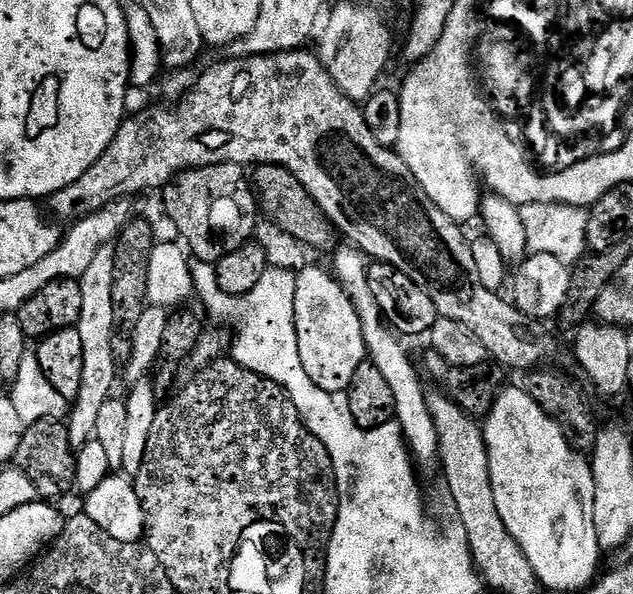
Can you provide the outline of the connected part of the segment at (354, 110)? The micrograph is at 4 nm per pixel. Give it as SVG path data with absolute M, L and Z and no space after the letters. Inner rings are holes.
M295 50L292 52L275 52L269 56L229 58L230 60L224 64L216 64L208 69L195 82L194 89L190 93L187 91L181 97L183 100L175 108L150 108L147 112L140 113L139 116L131 115L123 120L116 138L112 138L108 150L104 150L104 154L100 154L100 158L96 158L96 162L92 167L84 170L84 174L80 174L80 178L76 178L76 182L64 186L64 190L60 190L49 197L48 204L50 204L51 210L59 216L59 218L57 217L59 221L70 220L69 222L77 222L84 219L85 216L96 214L101 208L107 208L116 200L134 198L137 192L146 192L149 188L162 190L174 177L178 177L182 172L186 172L191 168L216 166L217 163L236 163L243 166L275 164L281 168L287 168L292 174L296 174L296 178L304 186L304 190L308 190L308 194L318 203L318 209L325 214L326 219L334 225L341 235L343 232L350 239L347 241L351 245L356 246L359 252L365 254L371 261L391 264L396 270L408 274L408 278L412 278L412 282L416 282L416 286L420 286L420 290L424 290L424 294L428 294L428 298L432 298L432 302L436 302L436 310L439 316L452 318L452 322L461 322L463 326L468 326L468 330L472 330L472 334L476 334L476 338L480 338L487 357L495 365L501 366L506 370L509 370L509 368L534 370L539 366L545 365L549 361L546 359L554 352L553 346L544 337L534 336L534 332L530 328L514 328L516 309L513 303L509 299L501 300L501 295L498 292L488 290L480 282L480 274L476 271L476 261L472 259L471 241L469 239L466 240L465 234L458 229L461 228L459 221L448 218L448 214L444 214L444 210L440 210L440 206L436 206L436 202L432 202L432 198L428 198L428 194L424 194L420 182L416 182L412 170L408 170L404 158L394 148L385 148L380 146L380 142L376 142L375 136L372 135L372 130L368 130L368 122L364 118L362 108L355 101L349 100L338 89L336 82L332 82L328 70L322 65L317 55L313 51L306 51Z

